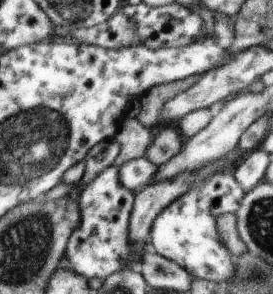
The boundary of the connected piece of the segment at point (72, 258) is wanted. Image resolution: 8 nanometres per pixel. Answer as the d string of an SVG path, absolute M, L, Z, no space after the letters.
M115 164L102 170L79 196L78 210L81 216L78 228L69 236L63 264L68 270L90 278L102 278L122 269L138 270L142 258L134 262L134 242L130 242L129 218L135 193L122 186L118 180L119 167Z

